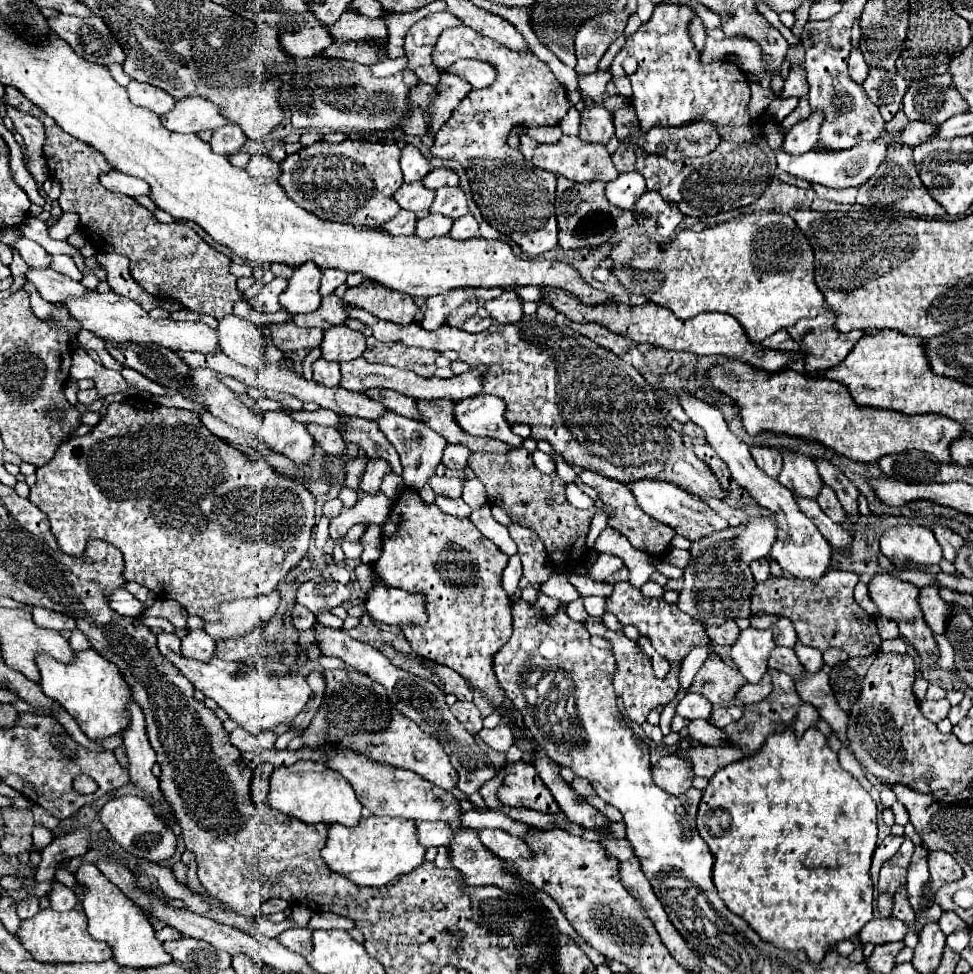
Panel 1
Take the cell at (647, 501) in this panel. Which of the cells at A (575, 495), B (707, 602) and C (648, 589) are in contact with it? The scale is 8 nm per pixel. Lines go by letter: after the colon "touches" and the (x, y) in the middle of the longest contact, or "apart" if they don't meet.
A: apart
B: touches (710, 533)
C: apart

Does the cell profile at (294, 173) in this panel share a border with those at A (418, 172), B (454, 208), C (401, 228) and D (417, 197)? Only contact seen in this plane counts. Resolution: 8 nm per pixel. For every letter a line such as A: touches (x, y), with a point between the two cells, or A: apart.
A: touches (400, 167)
B: apart
C: touches (389, 218)
D: touches (393, 194)

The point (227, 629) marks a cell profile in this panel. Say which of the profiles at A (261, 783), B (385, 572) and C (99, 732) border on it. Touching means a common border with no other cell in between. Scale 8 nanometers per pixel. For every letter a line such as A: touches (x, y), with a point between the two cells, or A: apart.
A: apart
B: apart
C: apart

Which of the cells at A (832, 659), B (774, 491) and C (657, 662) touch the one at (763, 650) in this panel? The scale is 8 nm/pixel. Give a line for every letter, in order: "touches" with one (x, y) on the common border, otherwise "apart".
A: apart
B: apart
C: apart

